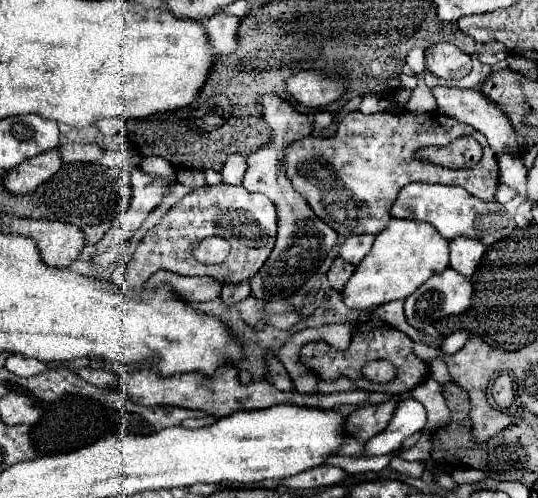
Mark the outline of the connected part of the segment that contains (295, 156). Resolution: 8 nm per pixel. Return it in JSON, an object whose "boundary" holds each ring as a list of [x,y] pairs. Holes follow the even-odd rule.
{"boundary":[[[360,110],[349,112],[338,124],[338,132],[334,138],[314,138],[306,136],[302,140],[296,140],[288,146],[284,152],[284,166],[286,176],[292,182],[294,190],[302,194],[302,198],[310,204],[314,214],[326,222],[330,228],[334,228],[340,236],[352,236],[352,234],[378,234],[384,230],[384,226],[390,220],[390,206],[394,198],[398,196],[398,190],[410,182],[428,182],[428,184],[448,184],[448,186],[462,186],[472,196],[492,202],[496,188],[498,188],[498,162],[496,156],[486,140],[484,134],[474,130],[468,124],[462,124],[450,116],[444,116],[440,112],[428,112],[428,114],[412,114],[408,118],[408,112],[400,114],[370,114],[361,113]],[[462,136],[474,136],[482,144],[482,158],[474,168],[462,168],[462,170],[450,170],[444,166],[438,166],[428,160],[418,160],[414,154],[418,148],[424,146],[446,146]]]}

